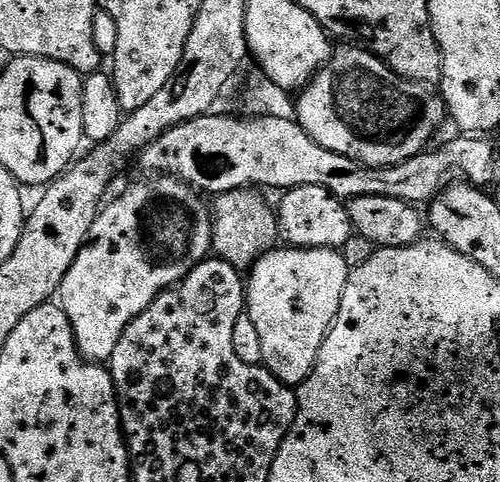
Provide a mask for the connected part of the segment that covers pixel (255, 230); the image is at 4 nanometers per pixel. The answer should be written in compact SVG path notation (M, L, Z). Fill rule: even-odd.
M255 188L234 190L214 195L210 203L211 249L214 257L228 262L240 272L250 271L255 261L280 241L279 219L276 211Z

